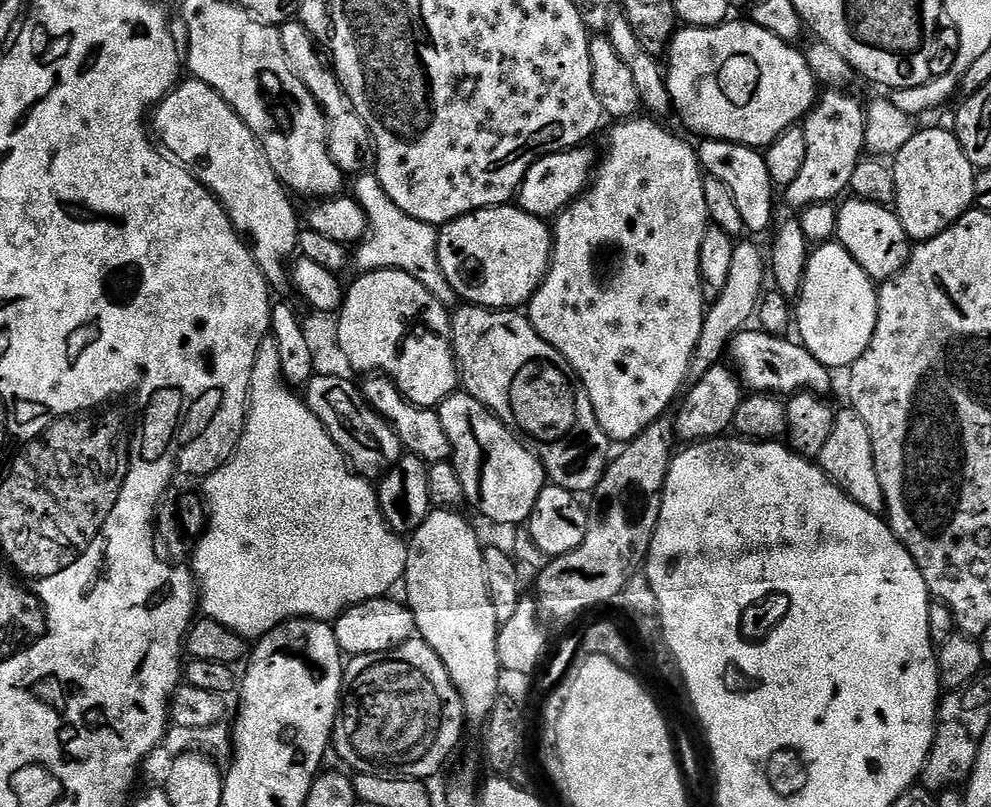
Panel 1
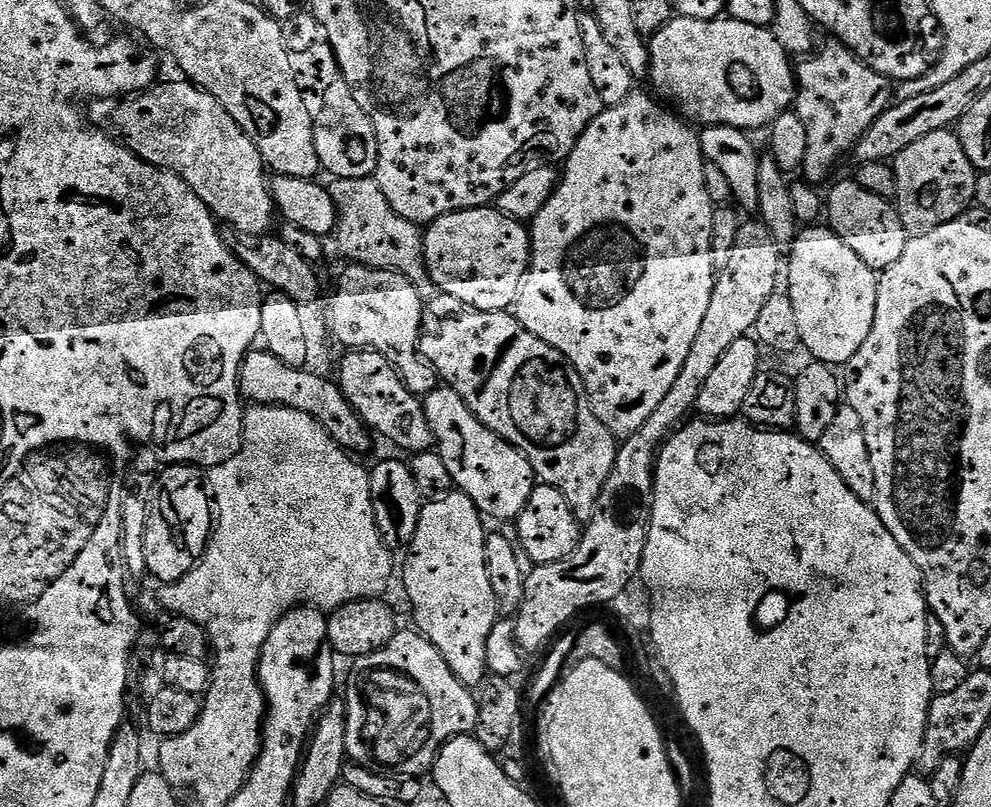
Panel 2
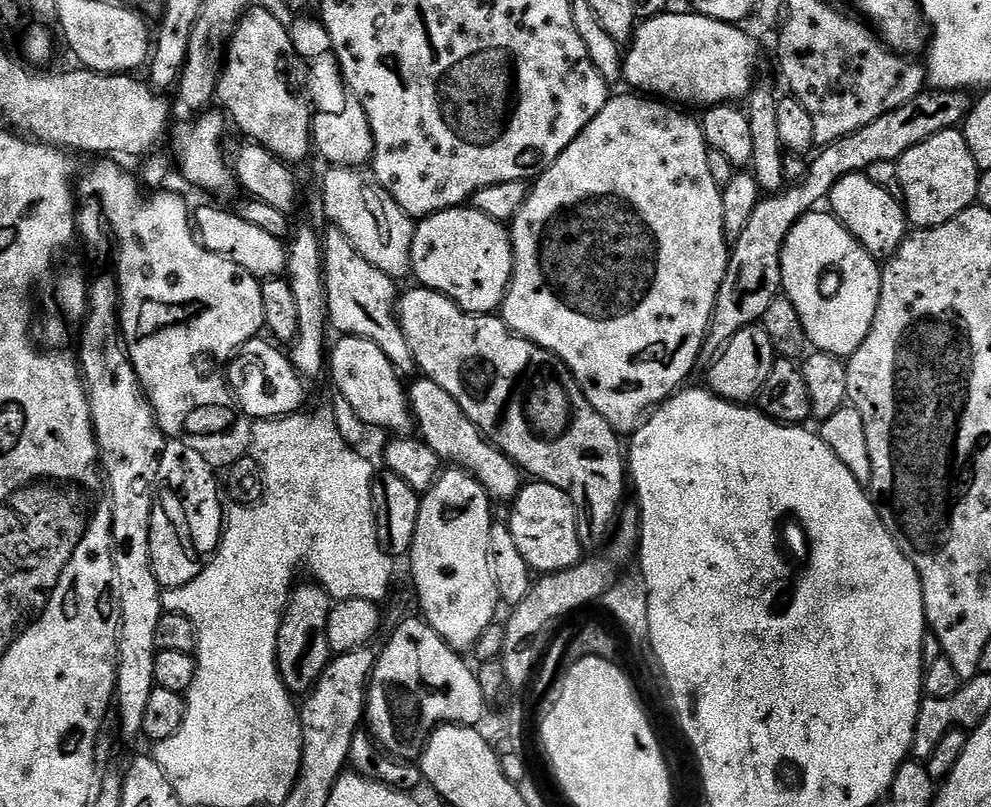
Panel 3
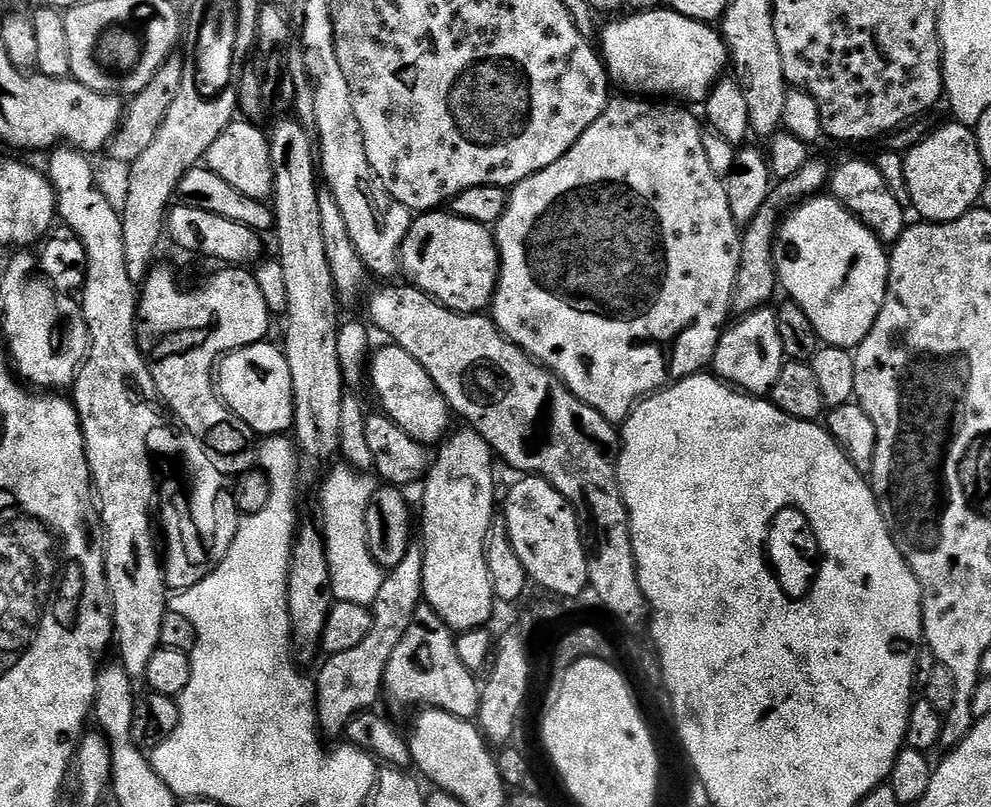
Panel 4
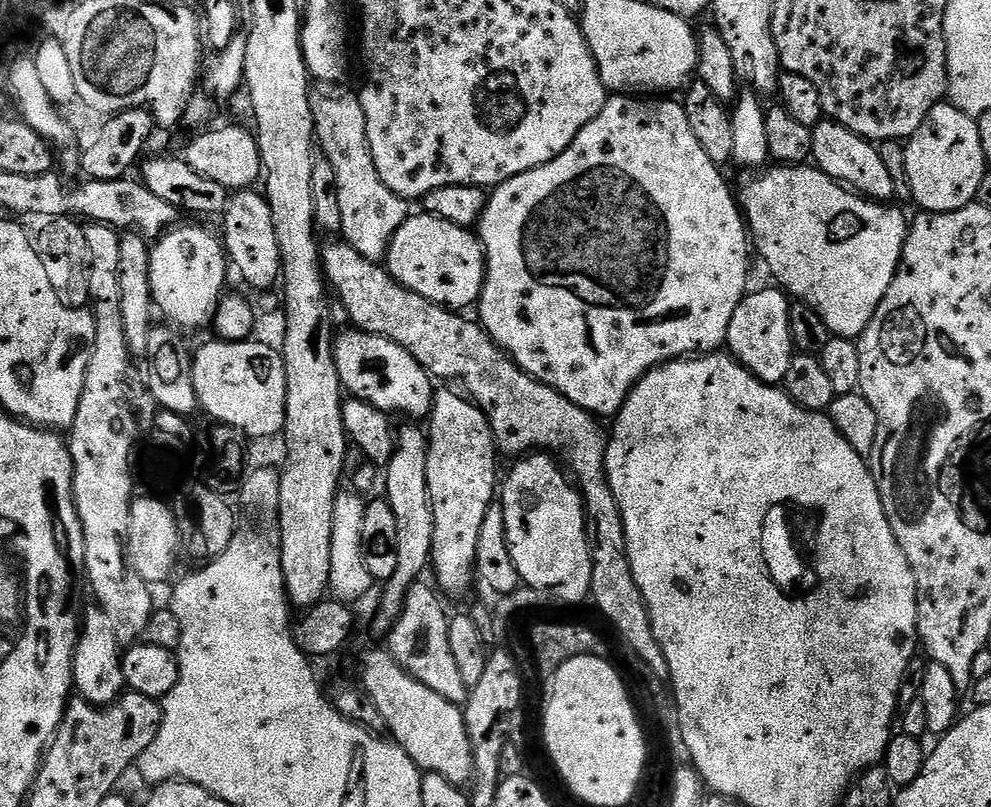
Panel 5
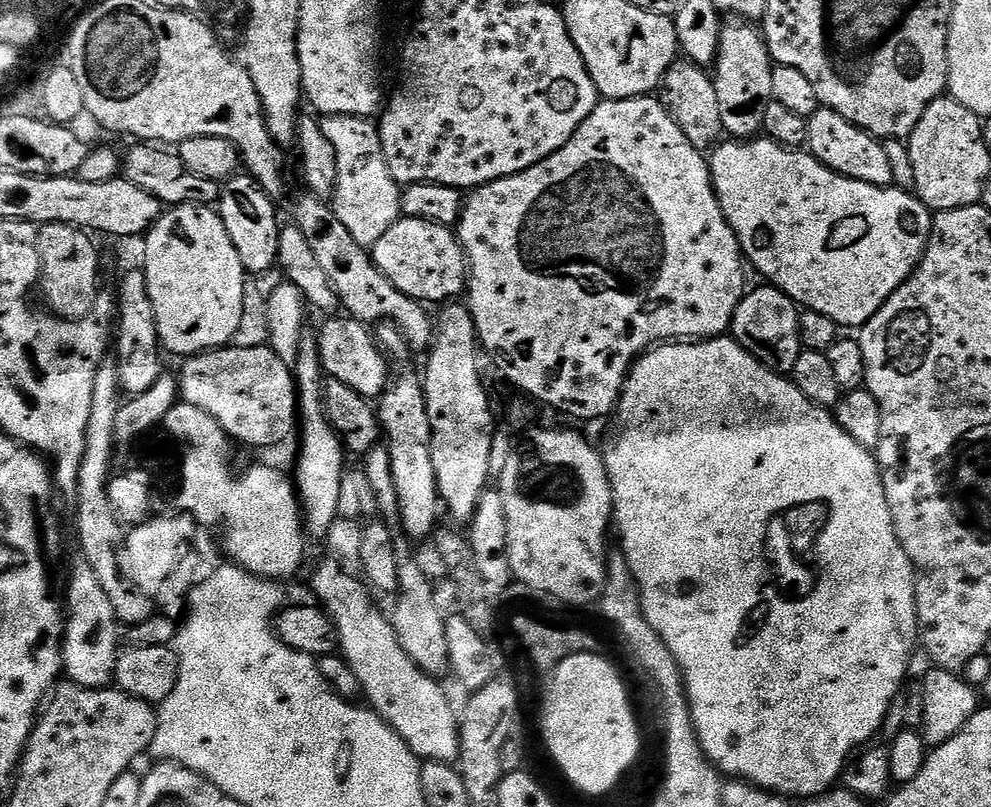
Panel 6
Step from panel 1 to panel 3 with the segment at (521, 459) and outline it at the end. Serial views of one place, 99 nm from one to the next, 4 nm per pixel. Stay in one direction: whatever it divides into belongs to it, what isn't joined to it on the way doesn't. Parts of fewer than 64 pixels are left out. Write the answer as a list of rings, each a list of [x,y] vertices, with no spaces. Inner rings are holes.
[[[427,378],[419,379],[407,389],[408,403],[411,404],[411,413],[415,417],[419,439],[430,446],[430,450],[434,450],[441,461],[470,473],[487,490],[493,501],[515,500],[522,487],[522,473],[514,461],[509,456],[503,456],[484,439],[484,435],[472,425],[470,418],[466,418],[462,406],[458,406],[458,402],[454,402],[454,398],[450,398],[450,394],[446,394],[446,390],[438,386],[438,382]]]

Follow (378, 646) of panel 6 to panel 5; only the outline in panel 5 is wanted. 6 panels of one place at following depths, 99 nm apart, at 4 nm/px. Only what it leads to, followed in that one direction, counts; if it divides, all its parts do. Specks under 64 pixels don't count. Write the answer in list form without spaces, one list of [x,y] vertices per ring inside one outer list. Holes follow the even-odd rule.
[[[383,647],[372,648],[361,658],[362,687],[378,706],[384,727],[391,739],[406,750],[421,773],[442,774],[450,782],[467,785],[472,778],[472,747],[466,730],[463,711],[442,694],[434,694],[430,686],[422,686],[394,659],[391,651]]]

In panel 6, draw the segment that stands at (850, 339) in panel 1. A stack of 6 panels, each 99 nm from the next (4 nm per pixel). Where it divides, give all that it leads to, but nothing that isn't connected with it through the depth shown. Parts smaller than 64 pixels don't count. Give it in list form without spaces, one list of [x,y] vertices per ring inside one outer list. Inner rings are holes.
[[[753,138],[743,142],[721,142],[711,149],[710,167],[712,170],[712,185],[716,191],[718,202],[722,206],[722,214],[726,222],[734,230],[734,234],[740,243],[741,253],[746,257],[747,263],[752,264],[765,276],[767,283],[780,292],[785,292],[791,300],[795,300],[801,309],[809,308],[818,310],[818,314],[826,314],[826,318],[834,318],[834,322],[841,329],[853,328],[859,330],[864,323],[870,319],[874,313],[910,278],[920,260],[924,256],[924,251],[928,245],[928,239],[932,233],[933,213],[920,197],[912,192],[903,192],[895,186],[879,188],[870,186],[866,182],[858,182],[854,178],[846,178],[834,170],[830,170],[822,162],[815,160],[811,152],[807,150],[797,150],[795,148],[783,148],[780,144],[775,144],[773,140],[767,138]]]

